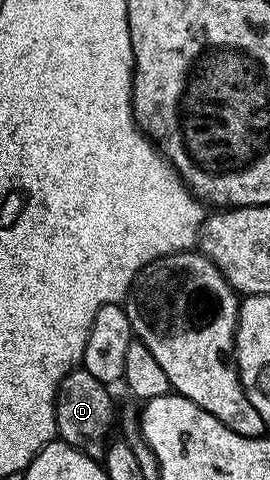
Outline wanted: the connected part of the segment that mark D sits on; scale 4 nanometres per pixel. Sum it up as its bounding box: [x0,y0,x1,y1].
[54,366,116,461]

